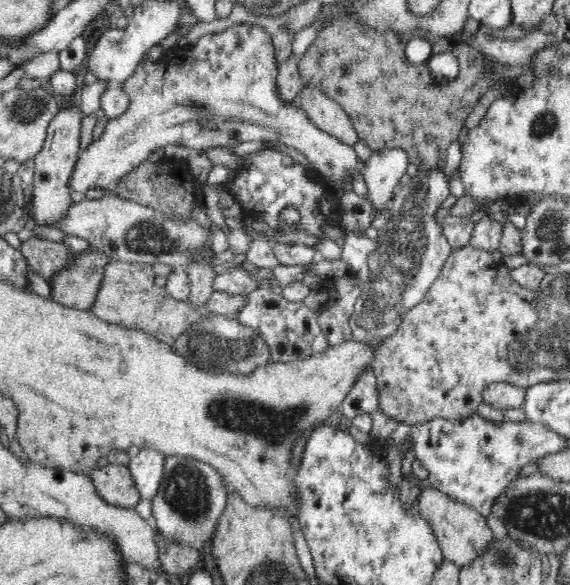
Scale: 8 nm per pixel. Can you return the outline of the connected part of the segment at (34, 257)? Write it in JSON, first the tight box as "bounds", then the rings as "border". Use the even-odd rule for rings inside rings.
{"bounds":[20,236,75,281],"border":[[[35,236],[22,242],[20,252],[23,254],[30,271],[37,273],[46,281],[49,281],[55,272],[74,262],[75,255],[61,242],[41,240]]]}

